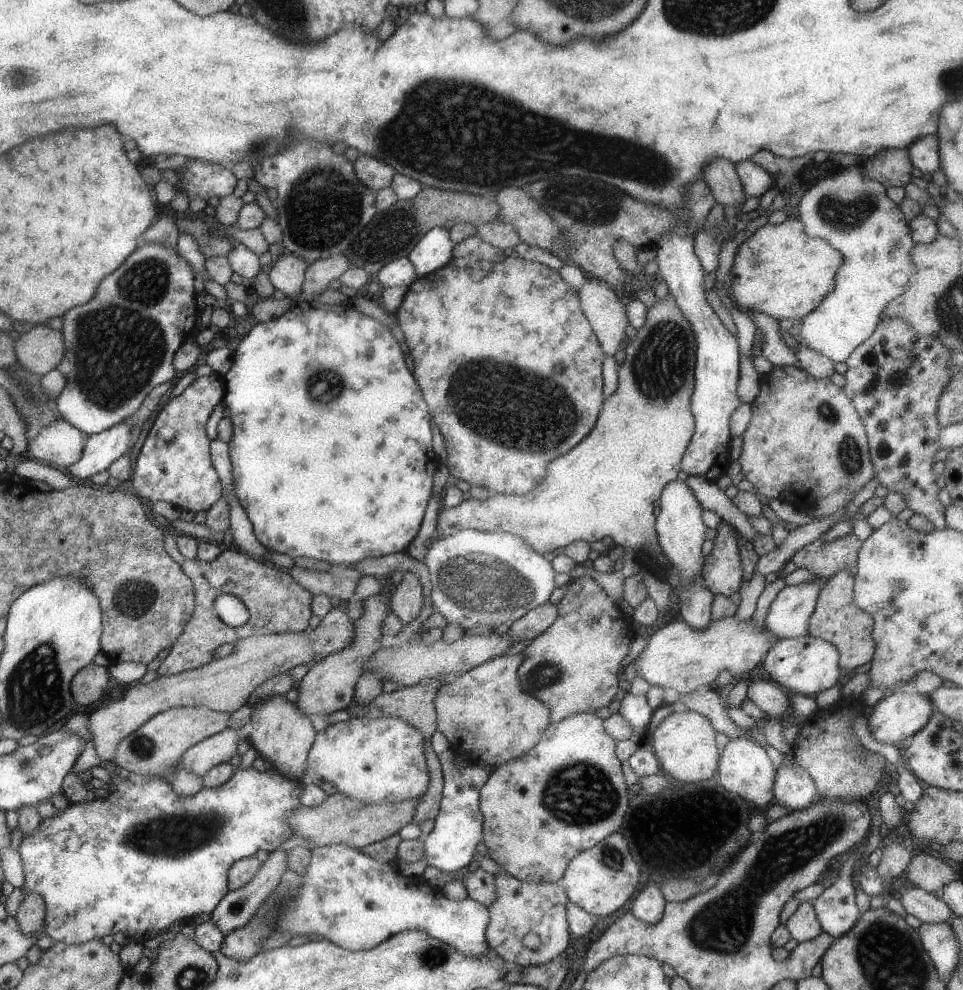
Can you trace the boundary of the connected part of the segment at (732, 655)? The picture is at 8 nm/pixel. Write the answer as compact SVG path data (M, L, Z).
M734 616L712 620L708 628L692 628L686 621L669 623L657 630L644 650L633 661L636 674L651 686L672 688L680 694L709 688L723 670L743 678L764 660L780 638L766 626L759 628L753 618L738 622Z

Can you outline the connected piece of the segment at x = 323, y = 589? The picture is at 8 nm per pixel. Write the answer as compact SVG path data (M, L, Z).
M292 566L289 572L314 596L326 594L326 596L338 598L342 602L350 601L363 576L360 570L347 566L341 566L328 572L316 572L316 570Z

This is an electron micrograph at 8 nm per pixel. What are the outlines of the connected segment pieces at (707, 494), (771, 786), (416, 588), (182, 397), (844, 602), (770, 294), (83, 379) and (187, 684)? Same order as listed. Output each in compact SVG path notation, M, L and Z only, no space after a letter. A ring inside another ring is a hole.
M690 475L686 484L704 510L712 510L726 522L736 524L736 530L740 532L740 535L752 543L759 532L752 526L746 514L732 504L732 501L719 488L716 481L708 480L702 476Z
M734 738L724 742L724 756L720 760L720 784L738 794L740 798L755 804L758 808L766 808L772 802L775 795L776 768L772 766L766 750L758 743L750 742L746 738Z
M404 572L402 582L391 599L392 613L400 617L404 625L420 616L423 607L422 584L414 572Z
M214 372L196 377L179 396L164 404L136 458L133 486L140 498L164 500L180 511L195 513L207 512L220 500L222 484L210 460L210 440L204 428L222 398L224 380Z
M847 570L823 580L814 612L809 620L809 635L827 640L840 649L840 664L846 673L875 658L875 619L855 603L855 577Z
M788 217L778 225L758 228L738 246L730 268L729 294L743 313L760 312L776 320L801 320L810 315L836 286L843 256L827 240L808 236L803 221Z
M156 242L142 244L112 276L104 280L92 302L74 308L63 317L68 354L59 368L69 380L59 402L64 418L80 430L95 435L134 416L148 392L176 376L173 358L186 338L190 338L190 332L198 328L198 307L194 270L178 254L176 247L168 248Z
M309 632L248 636L234 645L234 652L214 659L206 666L172 676L157 677L147 684L136 684L126 690L120 700L91 714L91 731L97 754L102 760L115 761L120 745L152 716L172 707L206 707L212 711L233 713L249 702L252 692L265 680L286 673L298 664L308 664L316 658L315 641Z

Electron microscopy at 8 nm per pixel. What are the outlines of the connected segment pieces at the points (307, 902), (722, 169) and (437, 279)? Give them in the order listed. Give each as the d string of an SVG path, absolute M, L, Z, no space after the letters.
M331 844L314 847L311 850L311 861L308 872L304 875L304 886L296 892L288 904L274 904L276 914L270 926L276 932L286 932L292 936L318 934L322 938L340 945L350 952L367 951L404 931L418 930L428 932L428 936L442 940L462 952L464 956L486 956L491 949L487 943L486 930L490 922L490 910L483 904L470 898L460 902L448 902L448 898L440 891L432 900L432 885L422 879L422 875L404 876L397 863L379 862L369 855L364 855L358 848L350 848L343 844Z
M729 160L713 161L705 171L703 180L711 187L716 202L724 206L739 207L748 198L744 196L743 185L738 176L735 164Z
M506 256L500 264L488 264L484 260L476 258L453 257L442 268L438 268L416 280L410 288L410 296L404 295L404 302L398 310L398 322L404 330L404 336L408 344L412 344L412 358L414 358L414 376L420 380L420 388L424 388L424 396L428 396L428 408L432 408L432 420L436 420L436 426L440 434L444 436L446 444L446 462L452 476L458 480L465 480L472 486L484 486L491 493L524 494L538 486L548 474L548 462L558 459L559 456L571 451L578 443L582 442L594 430L599 420L600 408L603 408L604 378L602 378L602 360L605 354L602 352L598 337L587 316L580 308L579 291L568 286L559 270L548 268L548 265L532 260L524 260L520 256Z

